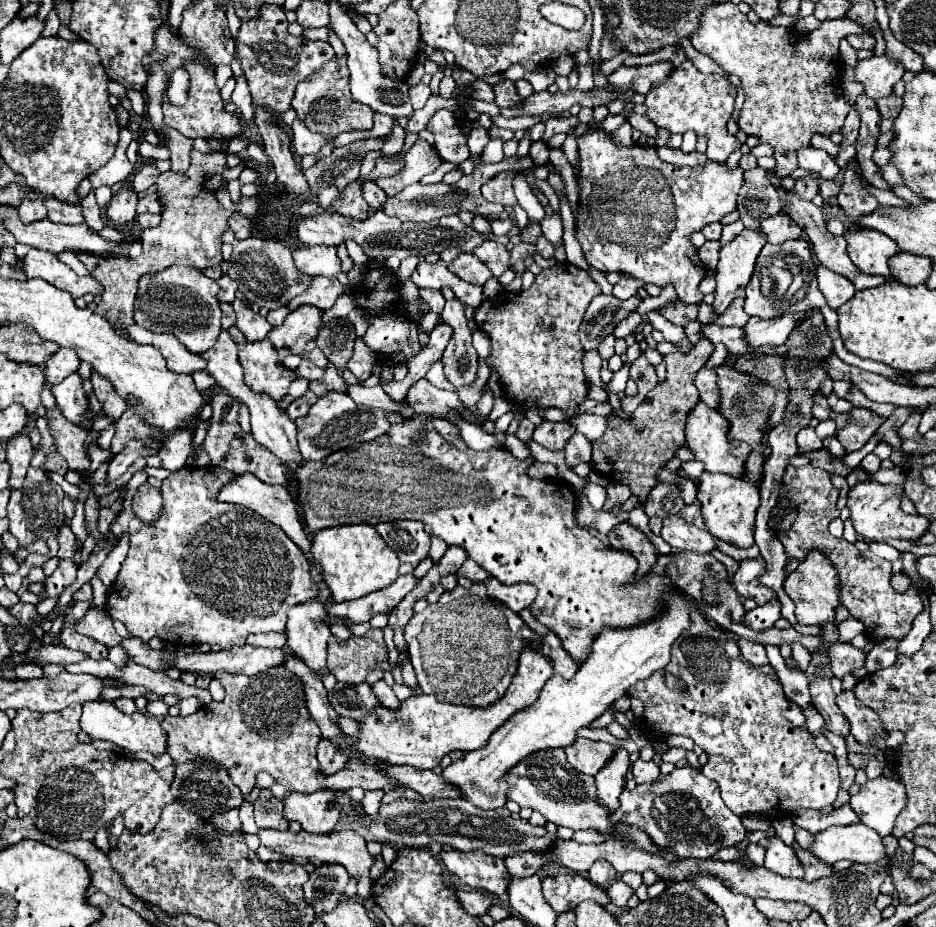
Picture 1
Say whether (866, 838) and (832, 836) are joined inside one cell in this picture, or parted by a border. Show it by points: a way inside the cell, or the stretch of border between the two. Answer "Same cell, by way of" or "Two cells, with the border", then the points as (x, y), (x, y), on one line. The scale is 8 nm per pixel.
Same cell, by way of (849, 839)

